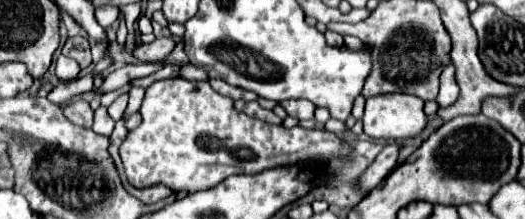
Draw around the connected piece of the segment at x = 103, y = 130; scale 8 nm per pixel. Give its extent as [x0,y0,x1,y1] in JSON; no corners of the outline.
[93,105,115,135]

